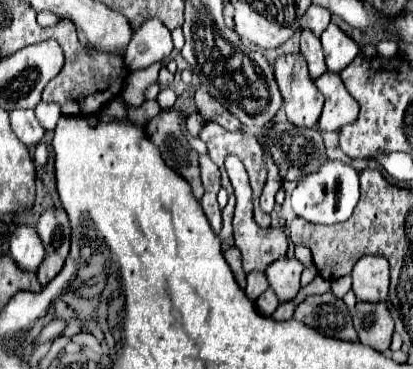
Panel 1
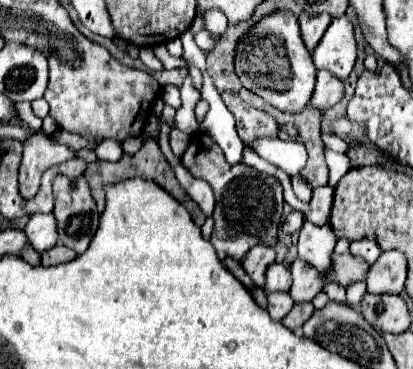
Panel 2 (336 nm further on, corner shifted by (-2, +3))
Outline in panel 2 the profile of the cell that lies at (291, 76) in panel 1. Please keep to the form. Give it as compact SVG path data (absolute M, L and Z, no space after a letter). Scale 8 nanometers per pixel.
M287 10L263 18L247 36L243 36L237 46L235 70L245 88L279 110L301 112L309 106L315 86L315 66L301 40L297 18Z

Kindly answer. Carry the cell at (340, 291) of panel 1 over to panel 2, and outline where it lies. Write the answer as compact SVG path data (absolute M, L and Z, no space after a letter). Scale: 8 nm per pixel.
M363 238L363 240L351 242L349 252L351 252L353 256L359 256L359 258L367 260L367 264L373 264L373 262L379 258L379 254L381 254L379 246L377 246L375 240L371 240L371 238Z

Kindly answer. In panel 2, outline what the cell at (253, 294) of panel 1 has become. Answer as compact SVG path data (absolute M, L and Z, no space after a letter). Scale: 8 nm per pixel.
M273 262L269 268L267 268L267 274L265 274L265 294L271 294L271 292L289 292L291 288L291 272L287 266L279 264L279 262Z

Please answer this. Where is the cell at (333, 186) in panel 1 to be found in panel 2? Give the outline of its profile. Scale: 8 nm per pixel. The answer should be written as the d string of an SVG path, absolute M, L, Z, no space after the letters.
M291 210L291 214L285 218L283 232L287 232L287 234L295 234L295 232L299 232L299 228L303 226L303 222L305 222L305 214L299 212L299 210Z

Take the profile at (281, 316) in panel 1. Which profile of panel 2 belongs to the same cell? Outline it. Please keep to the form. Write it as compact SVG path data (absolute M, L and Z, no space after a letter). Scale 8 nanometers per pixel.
M295 304L293 308L291 308L291 312L281 320L287 328L291 328L291 330L299 330L303 324L305 324L305 320L311 316L311 308L309 306L305 306L305 304Z

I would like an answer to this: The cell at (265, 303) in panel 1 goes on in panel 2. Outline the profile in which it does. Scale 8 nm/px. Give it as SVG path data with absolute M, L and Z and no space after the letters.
M273 292L273 294L267 294L267 312L273 320L281 320L291 308L293 308L293 298L287 294L287 292Z

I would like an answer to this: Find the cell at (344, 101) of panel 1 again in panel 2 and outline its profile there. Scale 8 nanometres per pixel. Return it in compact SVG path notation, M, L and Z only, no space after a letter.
M319 70L315 92L313 92L313 98L311 98L311 106L317 108L317 110L327 110L327 108L335 106L337 102L341 102L343 92L345 92L343 82L339 78L335 78L327 70Z

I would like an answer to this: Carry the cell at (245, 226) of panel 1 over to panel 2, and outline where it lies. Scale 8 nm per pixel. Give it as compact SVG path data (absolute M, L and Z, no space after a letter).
M257 244L255 248L251 248L251 252L247 252L247 256L243 258L243 268L249 274L249 278L257 284L263 286L265 282L265 270L269 264L275 262L275 250L271 246L265 244Z

